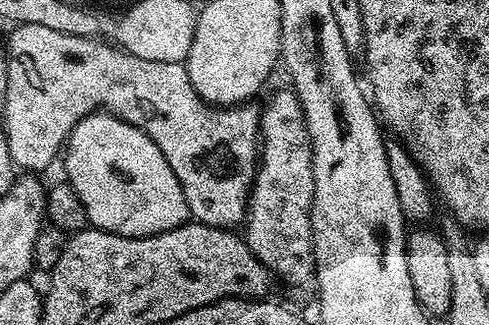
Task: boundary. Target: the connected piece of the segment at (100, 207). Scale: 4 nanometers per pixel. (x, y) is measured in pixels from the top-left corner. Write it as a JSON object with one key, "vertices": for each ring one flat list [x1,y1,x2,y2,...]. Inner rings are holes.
{"vertices":[[101,109,92,115,85,115,81,121,70,131,70,138,64,147,64,159,66,155,66,175,65,182,70,184,70,188,76,193,76,197,80,201,80,205,86,214,86,222,91,228,99,231,107,231,108,233,116,233,124,237,132,237,133,239,143,239,149,235,159,235,161,231,168,229,176,229,181,227,183,223,191,218,188,205,184,201,184,189,180,189,180,181,176,181,176,173,172,173,172,165,168,165,168,161,164,158,164,153,160,153,156,141,152,141,152,137,148,137,140,129,136,129,136,125,132,125,128,121,124,121,120,117,110,114,108,111]]}

